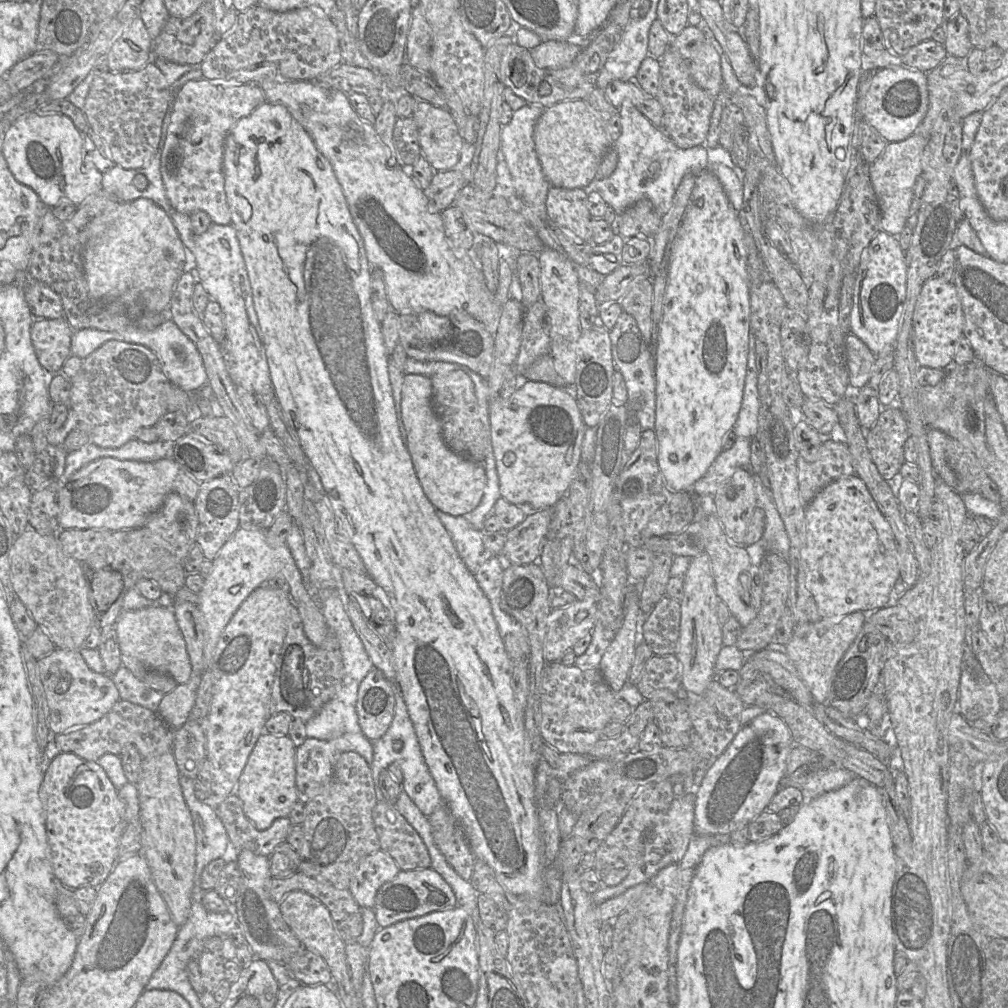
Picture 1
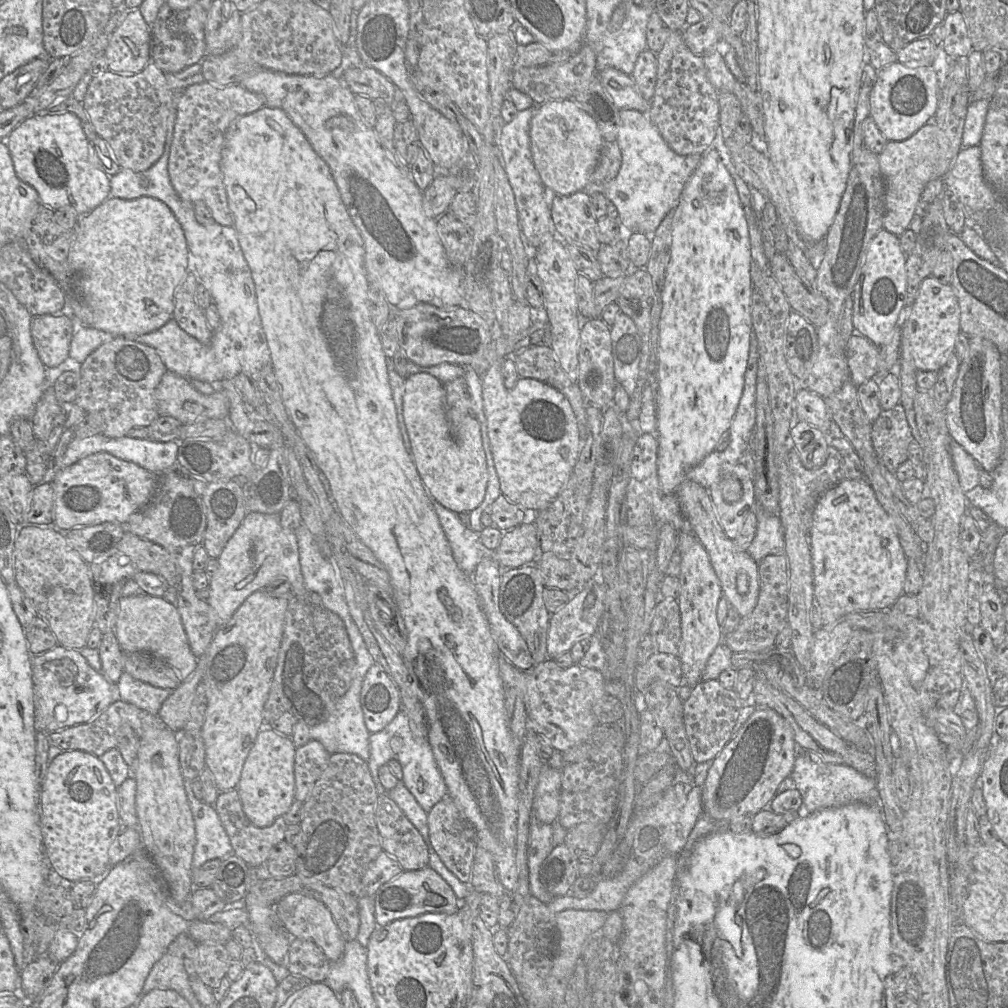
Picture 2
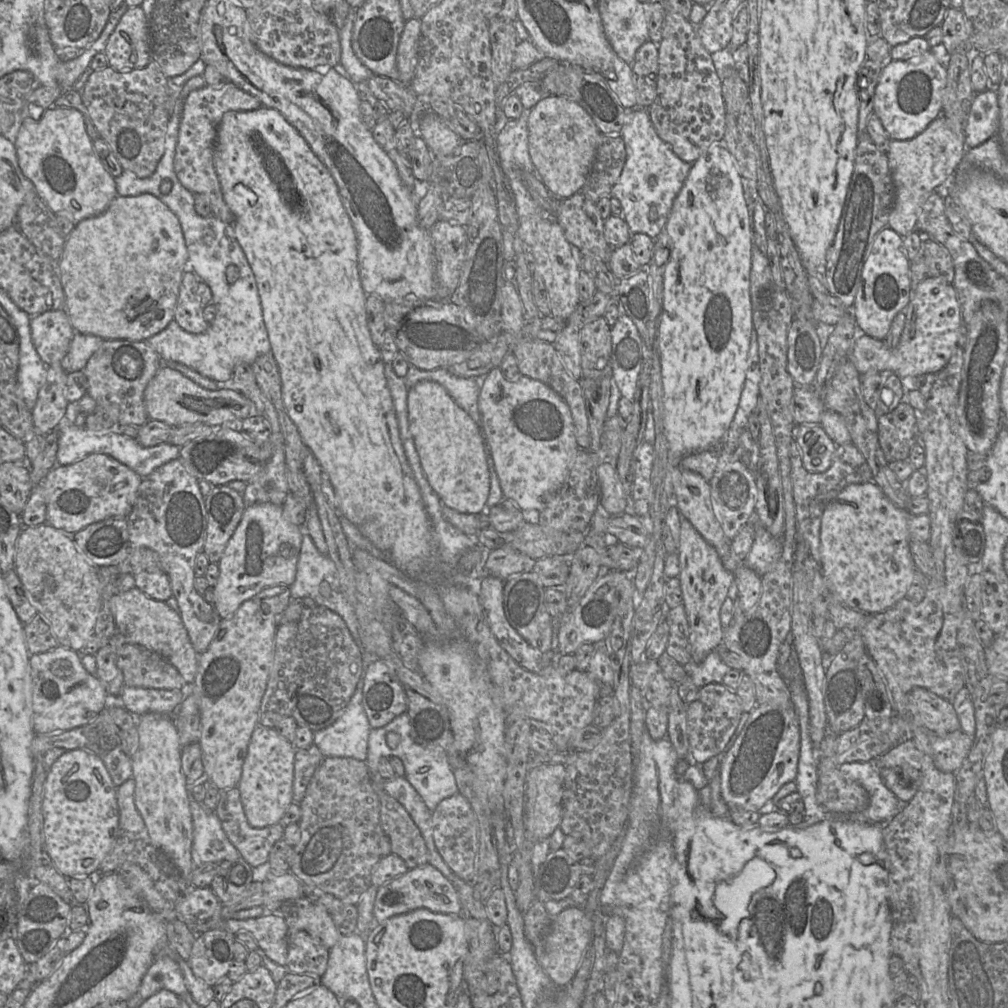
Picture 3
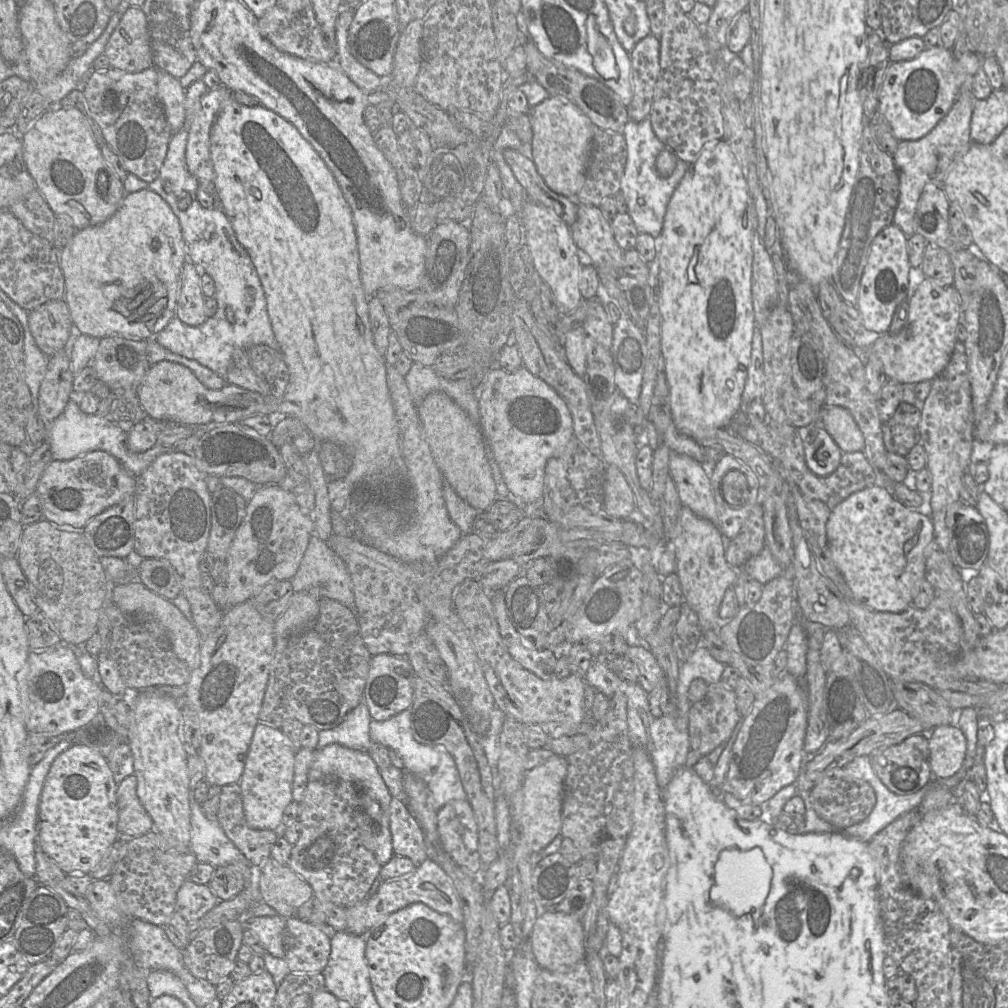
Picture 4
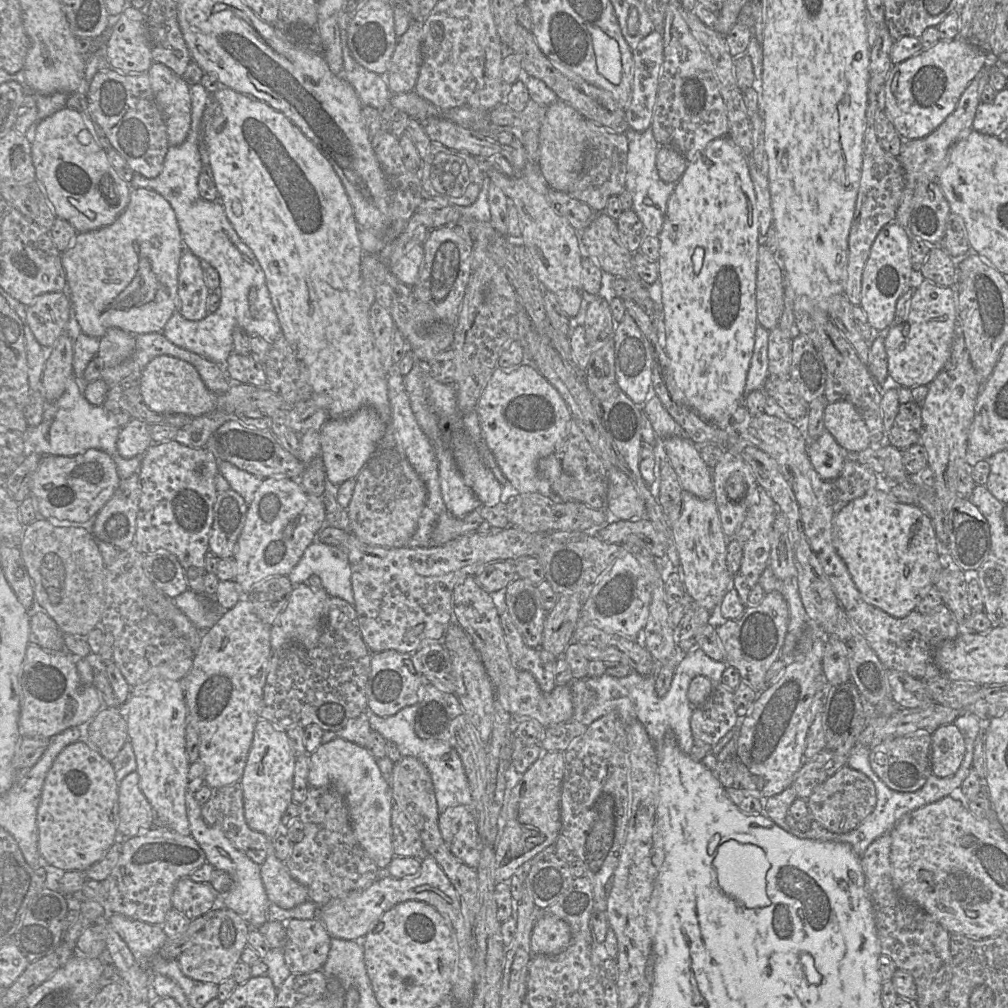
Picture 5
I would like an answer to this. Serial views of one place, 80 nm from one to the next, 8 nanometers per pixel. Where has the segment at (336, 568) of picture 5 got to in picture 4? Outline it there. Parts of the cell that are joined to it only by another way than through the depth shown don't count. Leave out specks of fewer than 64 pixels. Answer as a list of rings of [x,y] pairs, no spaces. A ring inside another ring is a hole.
[[[315,535],[310,537],[298,570],[290,582],[294,592],[309,592],[318,598],[333,599],[355,611],[351,578],[344,561],[327,542]]]

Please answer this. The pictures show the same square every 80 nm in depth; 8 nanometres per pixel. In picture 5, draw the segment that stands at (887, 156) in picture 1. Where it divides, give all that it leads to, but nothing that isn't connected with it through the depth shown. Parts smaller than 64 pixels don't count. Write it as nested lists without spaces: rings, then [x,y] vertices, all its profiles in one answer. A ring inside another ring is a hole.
[[[991,58],[986,67],[980,71],[971,81],[961,95],[955,110],[944,120],[944,122],[931,134],[921,139],[904,140],[900,154],[897,159],[901,163],[904,173],[904,191],[901,203],[897,209],[896,221],[908,231],[908,225],[912,209],[912,200],[915,187],[922,181],[938,181],[941,170],[946,164],[950,149],[960,139],[965,138],[973,130],[973,121],[980,101],[980,93],[983,86],[989,80],[989,67],[997,63]]]

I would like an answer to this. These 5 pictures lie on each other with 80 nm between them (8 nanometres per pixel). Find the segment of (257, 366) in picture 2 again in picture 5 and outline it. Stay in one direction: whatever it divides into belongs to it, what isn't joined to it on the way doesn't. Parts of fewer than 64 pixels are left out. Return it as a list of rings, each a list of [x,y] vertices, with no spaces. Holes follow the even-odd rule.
[[[191,125],[187,139],[181,145],[169,147],[161,173],[156,178],[135,173],[130,186],[132,189],[154,190],[166,199],[176,214],[184,248],[204,264],[214,267],[220,276],[218,309],[199,321],[187,320],[176,311],[164,326],[163,335],[176,346],[224,366],[232,353],[232,336],[236,327],[242,327],[247,333],[259,334],[269,344],[282,337],[283,333],[258,260],[232,227],[222,203],[219,200],[207,201],[199,193],[198,180],[205,168],[201,139],[202,125]]]

